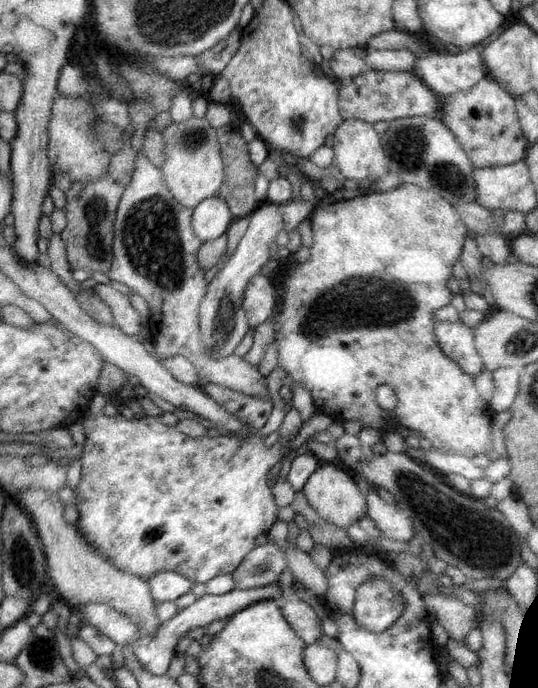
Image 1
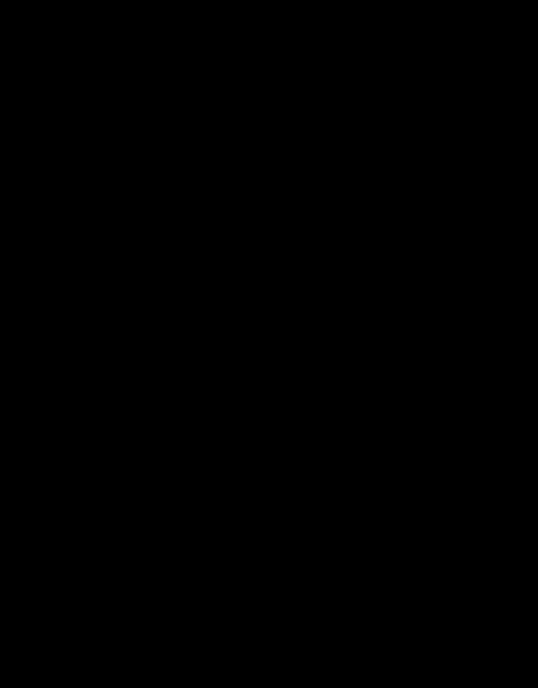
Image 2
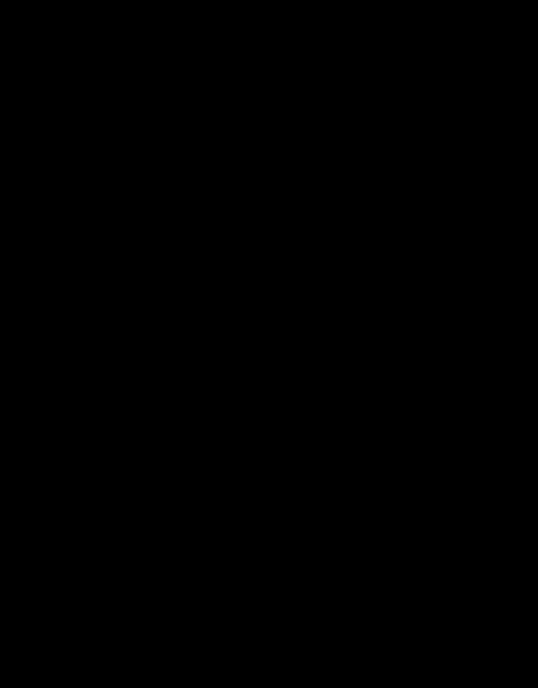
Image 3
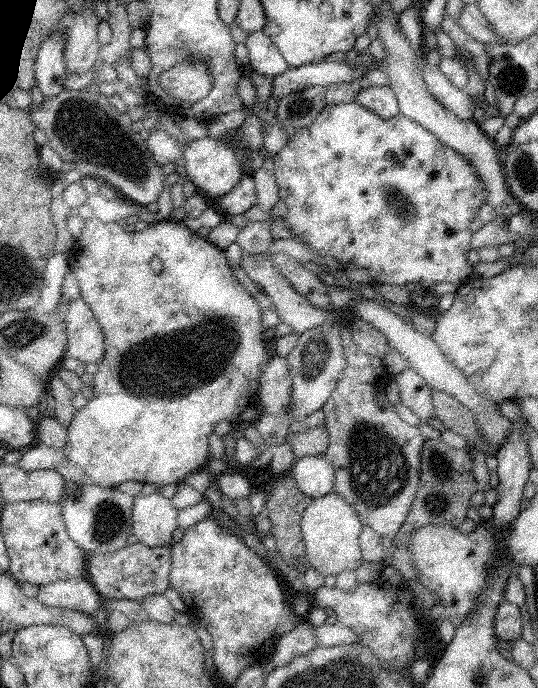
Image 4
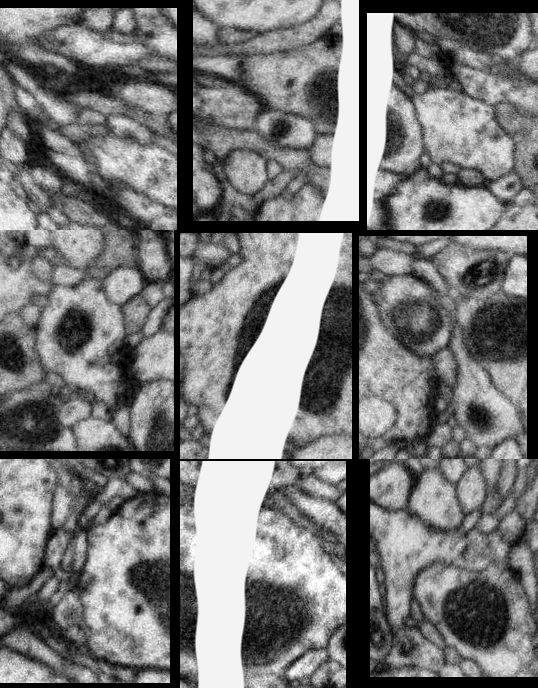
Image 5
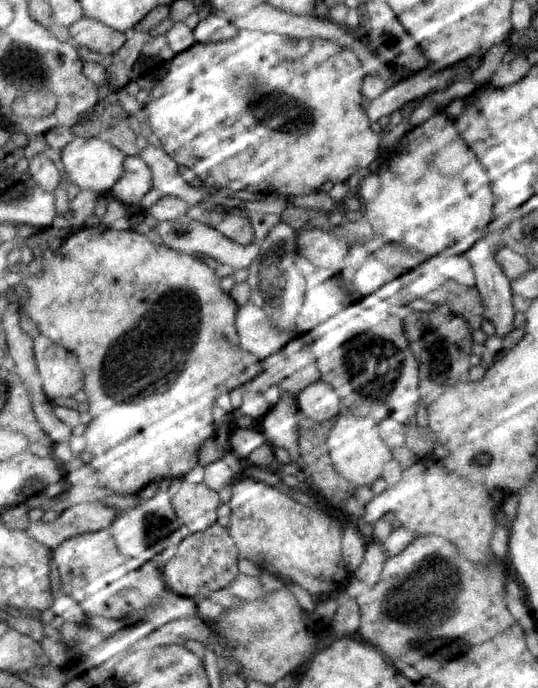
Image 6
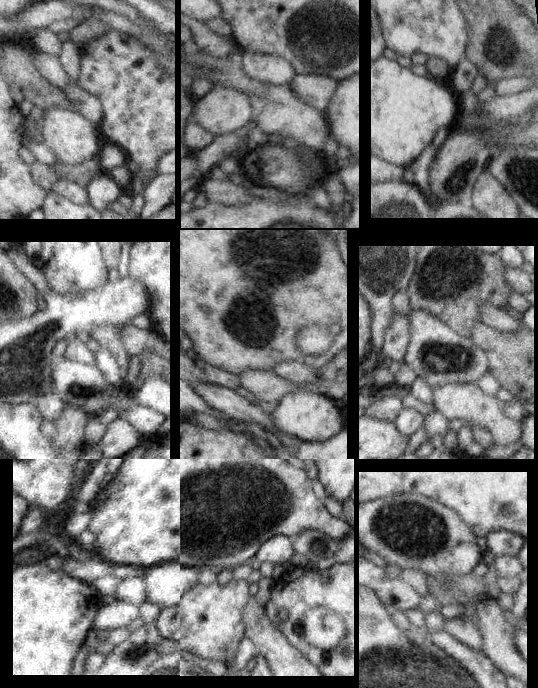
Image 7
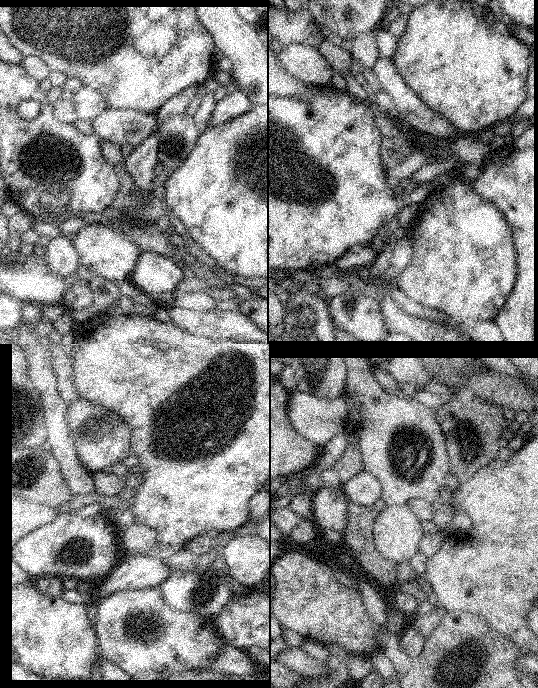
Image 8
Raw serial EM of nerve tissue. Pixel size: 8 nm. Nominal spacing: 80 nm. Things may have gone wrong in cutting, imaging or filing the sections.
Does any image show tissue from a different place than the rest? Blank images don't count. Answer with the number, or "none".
none

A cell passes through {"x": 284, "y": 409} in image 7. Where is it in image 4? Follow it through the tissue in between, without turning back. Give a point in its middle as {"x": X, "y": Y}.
{"x": 243, "y": 198}

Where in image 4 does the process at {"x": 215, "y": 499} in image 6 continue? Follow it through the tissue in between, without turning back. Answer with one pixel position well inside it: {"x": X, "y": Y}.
{"x": 153, "y": 517}

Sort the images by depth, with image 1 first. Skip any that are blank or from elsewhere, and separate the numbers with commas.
1, 4, 6, 8, 5, 7

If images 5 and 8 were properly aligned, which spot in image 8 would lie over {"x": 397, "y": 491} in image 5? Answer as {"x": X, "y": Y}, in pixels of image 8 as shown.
{"x": 147, "y": 270}

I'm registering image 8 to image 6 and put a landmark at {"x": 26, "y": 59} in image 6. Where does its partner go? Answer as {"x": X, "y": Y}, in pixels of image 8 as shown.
{"x": 48, "y": 151}

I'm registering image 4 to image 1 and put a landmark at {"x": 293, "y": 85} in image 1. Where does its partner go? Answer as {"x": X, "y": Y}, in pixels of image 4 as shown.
{"x": 213, "y": 590}

